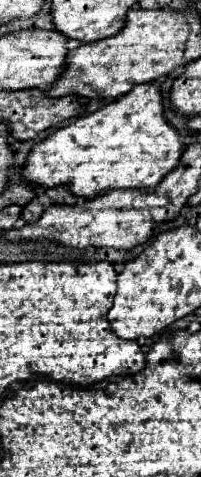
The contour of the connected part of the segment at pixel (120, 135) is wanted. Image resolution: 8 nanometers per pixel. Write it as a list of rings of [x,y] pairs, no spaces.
[[[141,84],[119,100],[109,102],[93,114],[77,118],[73,124],[59,128],[45,140],[37,142],[23,164],[21,178],[27,184],[37,184],[43,188],[67,186],[75,196],[91,200],[115,188],[155,188],[161,178],[177,166],[181,152],[183,146],[179,142],[177,130],[169,126],[163,118],[159,88],[155,84]]]

